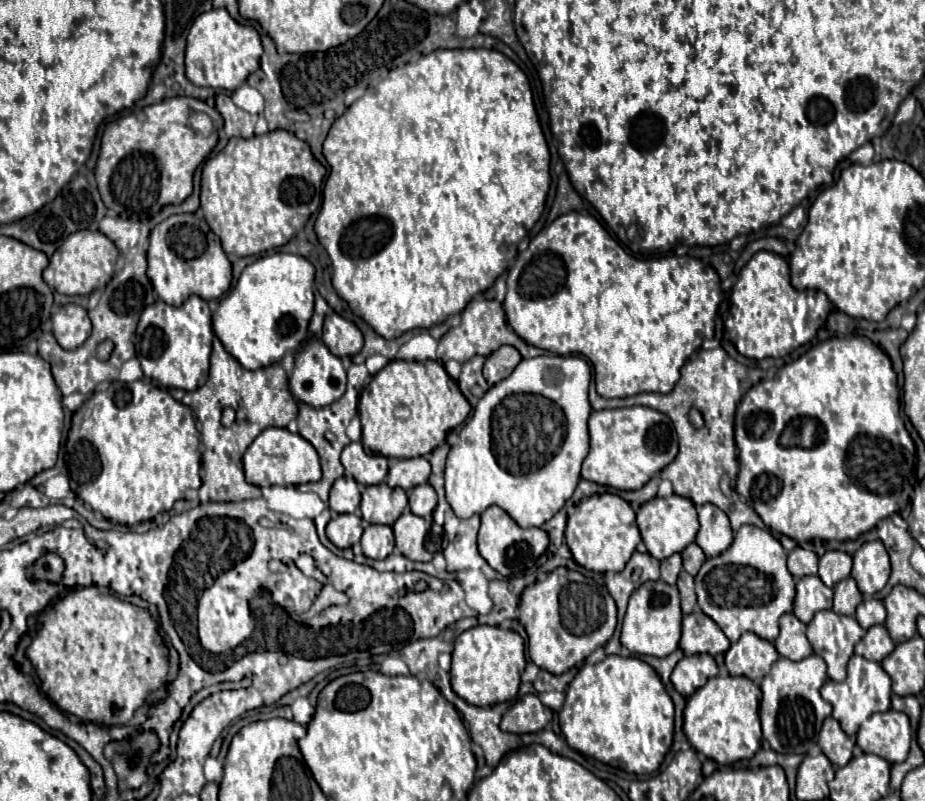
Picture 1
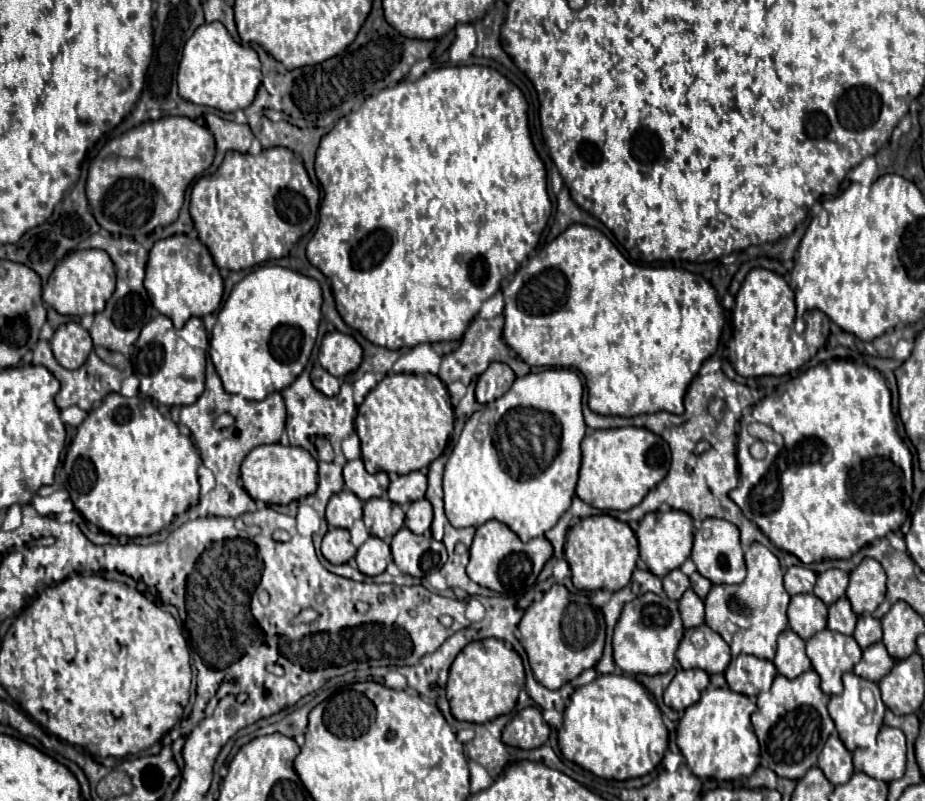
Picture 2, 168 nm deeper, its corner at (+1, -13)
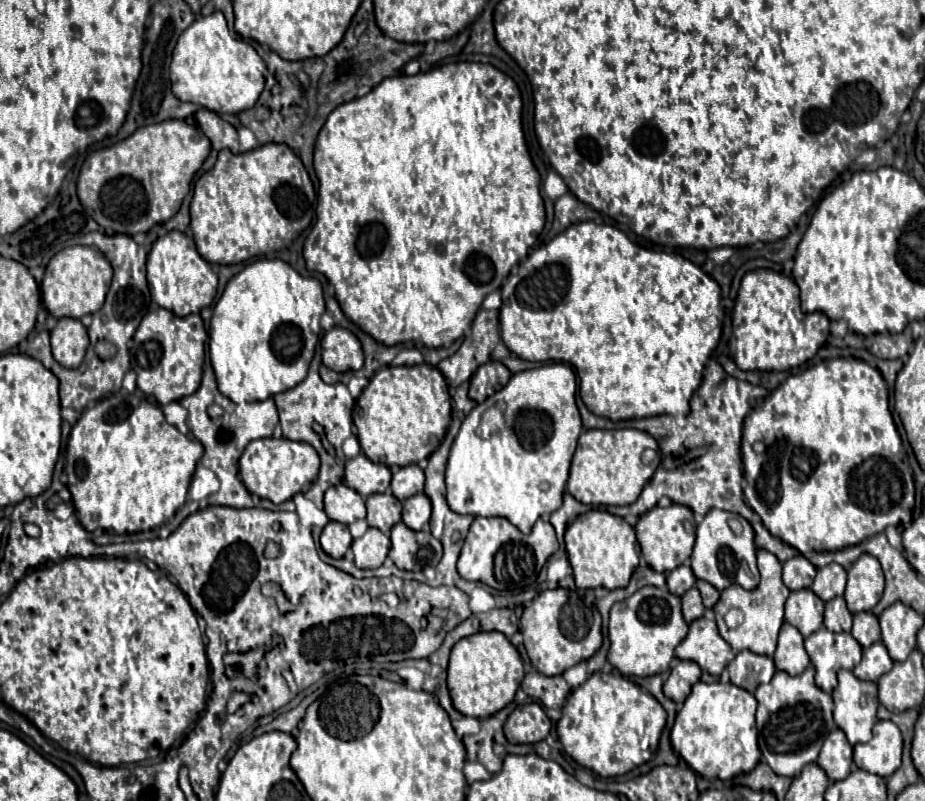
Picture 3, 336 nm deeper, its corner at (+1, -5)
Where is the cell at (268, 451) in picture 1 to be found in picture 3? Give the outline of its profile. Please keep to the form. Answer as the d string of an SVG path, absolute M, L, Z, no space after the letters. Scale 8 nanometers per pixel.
M274 437L256 439L248 443L238 461L240 479L246 485L246 489L258 495L260 499L270 499L276 505L292 499L296 493L302 493L304 487L316 479L318 469L320 469L320 457L312 445L290 439L274 439Z

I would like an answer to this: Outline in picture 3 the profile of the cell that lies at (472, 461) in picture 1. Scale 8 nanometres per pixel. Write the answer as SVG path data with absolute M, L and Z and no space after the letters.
M546 363L512 375L504 389L487 398L482 405L476 405L462 421L445 471L450 509L474 517L506 517L522 533L530 533L536 519L548 519L550 513L562 505L568 469L580 433L582 419L576 407L576 375L568 365Z

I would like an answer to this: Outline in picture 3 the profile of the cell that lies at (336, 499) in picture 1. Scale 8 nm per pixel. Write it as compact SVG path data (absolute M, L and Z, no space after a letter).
M346 485L330 487L324 495L324 511L332 521L338 521L342 525L350 525L358 519L366 517L364 499L354 489Z

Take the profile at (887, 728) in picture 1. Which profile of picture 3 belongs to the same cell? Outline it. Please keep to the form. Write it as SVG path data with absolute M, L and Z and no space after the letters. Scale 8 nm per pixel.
M878 721L872 733L874 733L872 741L854 747L854 763L856 767L868 773L890 777L900 767L902 757L900 729L892 721Z

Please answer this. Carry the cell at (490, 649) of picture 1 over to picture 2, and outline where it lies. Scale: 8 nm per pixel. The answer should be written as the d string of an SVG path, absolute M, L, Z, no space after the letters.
M480 639L468 643L450 667L448 701L452 715L468 723L486 723L516 707L518 693L524 687L524 665L514 649L508 649L500 639Z

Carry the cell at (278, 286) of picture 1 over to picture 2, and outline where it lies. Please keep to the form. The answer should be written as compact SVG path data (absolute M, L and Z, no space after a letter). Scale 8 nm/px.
M262 265L246 275L230 293L218 313L218 321L212 329L209 356L228 393L238 393L246 399L262 401L268 393L288 387L308 363L312 347L318 335L322 291L316 279L296 273L280 265Z

